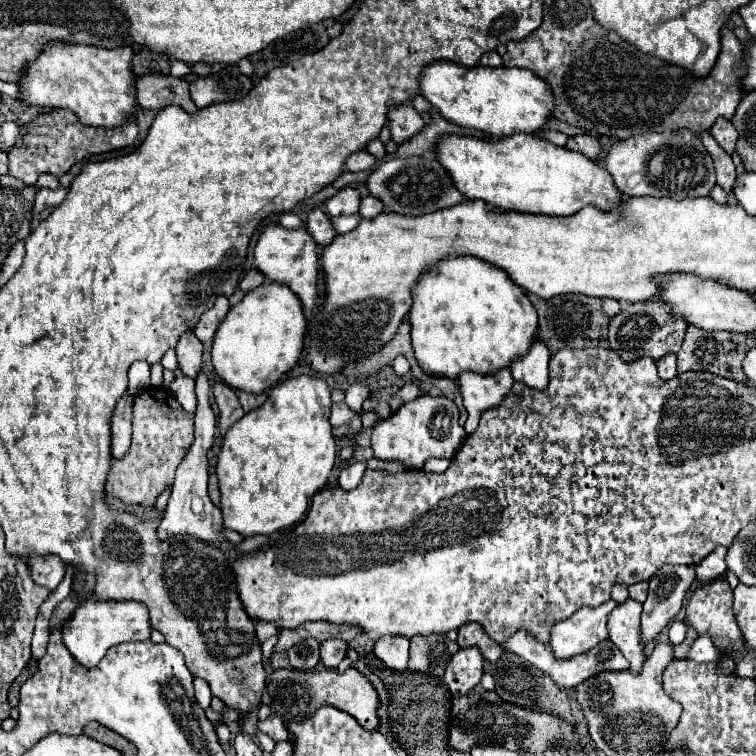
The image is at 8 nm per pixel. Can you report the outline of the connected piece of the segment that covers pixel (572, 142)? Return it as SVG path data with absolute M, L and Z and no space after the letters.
M590 134L572 136L572 138L568 140L566 148L568 148L568 150L576 150L576 152L580 152L580 154L592 158L592 160L598 160L598 158L600 158L600 142L598 142L594 136L590 136Z

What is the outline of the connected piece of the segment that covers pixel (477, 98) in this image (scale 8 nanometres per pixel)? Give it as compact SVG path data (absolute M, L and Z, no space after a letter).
M440 60L424 68L420 92L446 120L462 128L484 132L496 140L512 136L514 132L540 134L546 130L546 124L554 112L550 88L534 72L520 68L464 68L460 64Z

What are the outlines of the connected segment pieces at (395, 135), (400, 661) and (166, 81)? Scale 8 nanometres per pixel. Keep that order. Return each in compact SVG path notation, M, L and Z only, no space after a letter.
M398 106L398 108L390 108L388 114L390 122L390 130L392 130L392 140L396 144L402 144L410 138L414 138L418 132L422 132L424 128L424 120L422 116L412 108L412 106Z
M382 636L378 638L376 646L374 646L374 654L392 670L406 670L408 664L408 652L410 648L410 640L402 638L402 636Z
M148 72L136 80L138 102L142 108L162 110L166 106L182 106L188 114L194 114L198 108L188 94L188 82L184 78L174 78L170 74Z

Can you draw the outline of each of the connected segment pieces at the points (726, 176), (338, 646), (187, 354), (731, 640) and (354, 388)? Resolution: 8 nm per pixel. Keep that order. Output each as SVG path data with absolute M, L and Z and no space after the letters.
M710 130L700 132L700 140L702 140L702 144L706 146L706 150L710 152L710 156L714 158L718 184L720 184L726 192L730 192L732 186L734 186L734 182L736 182L736 170L734 170L734 164L732 164L730 154L726 154L726 152L720 148L720 144L716 144L714 136L710 134Z
M326 640L320 646L320 658L326 664L326 668L338 668L342 658L346 656L346 642L344 640Z
M184 332L184 336L180 336L176 346L176 356L182 374L196 378L202 362L202 342L194 336L194 332Z
M724 578L704 584L702 588L698 588L692 594L692 598L688 600L688 606L686 606L686 620L688 620L690 628L696 630L698 636L702 636L702 634L710 636L714 646L722 652L722 656L732 658L736 664L740 664L738 660L744 660L744 656L748 654L746 640L744 640L744 636L734 620L734 614L732 614L732 590Z
M356 382L352 384L348 390L346 390L346 404L350 406L350 410L356 410L356 412L362 412L362 402L370 398L372 392L366 384L362 382Z

